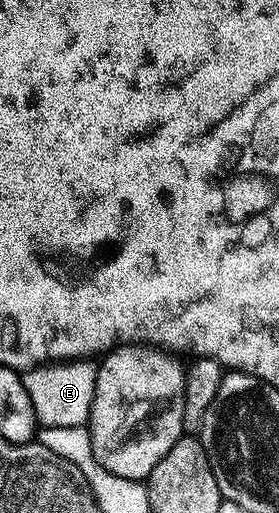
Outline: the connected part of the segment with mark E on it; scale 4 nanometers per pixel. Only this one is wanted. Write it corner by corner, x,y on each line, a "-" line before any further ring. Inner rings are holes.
68,360
34,366
26,371
22,375
23,388
33,406
36,423
49,428
87,426
91,421
96,369
96,363
91,360

